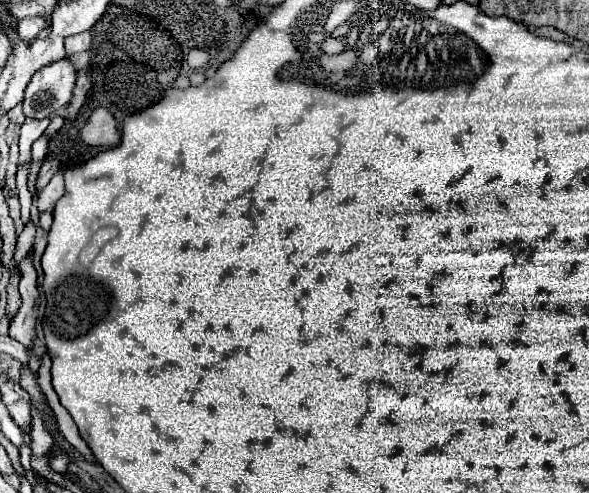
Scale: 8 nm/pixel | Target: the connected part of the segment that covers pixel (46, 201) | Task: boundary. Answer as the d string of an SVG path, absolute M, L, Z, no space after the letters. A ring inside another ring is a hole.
M56 173L52 179L50 179L50 183L38 193L38 197L36 197L36 205L38 205L38 211L40 213L44 213L44 211L48 211L48 209L52 209L54 207L54 203L60 199L60 195L64 193L64 183L62 183L62 175L60 173Z

